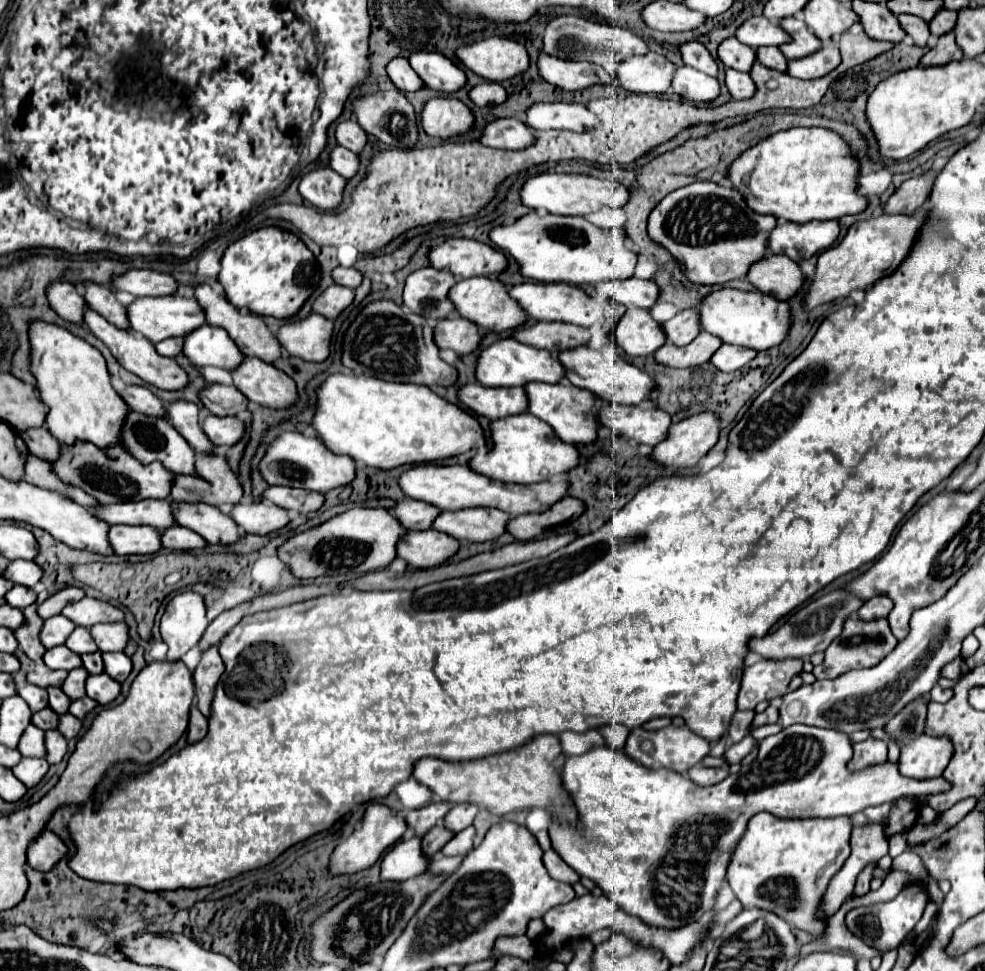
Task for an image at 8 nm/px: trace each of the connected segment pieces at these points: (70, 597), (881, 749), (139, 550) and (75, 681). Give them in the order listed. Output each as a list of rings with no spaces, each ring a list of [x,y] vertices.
[[[67,587],[67,589],[57,591],[55,595],[51,595],[45,603],[39,605],[37,611],[39,611],[39,615],[41,615],[43,619],[49,619],[49,617],[53,617],[53,615],[59,615],[65,605],[75,603],[75,601],[79,601],[79,599],[83,599],[83,597],[85,597],[85,591],[83,591],[81,587]]]
[[[865,739],[861,743],[853,745],[853,759],[851,759],[851,769],[863,769],[869,765],[883,763],[887,759],[887,743],[881,739]]]
[[[111,525],[109,541],[117,555],[153,555],[161,549],[159,531],[153,527]]]
[[[79,667],[79,669],[73,669],[69,675],[67,675],[67,679],[65,679],[65,683],[63,683],[63,693],[67,693],[67,697],[71,697],[73,701],[75,699],[81,699],[83,695],[85,695],[85,679],[87,679],[89,675],[87,675],[87,671],[83,671],[83,667]]]

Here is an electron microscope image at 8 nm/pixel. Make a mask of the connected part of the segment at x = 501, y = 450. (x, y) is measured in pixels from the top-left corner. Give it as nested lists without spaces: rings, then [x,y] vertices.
[[[531,413],[513,415],[507,419],[497,419],[491,423],[491,439],[493,445],[485,447],[479,455],[475,455],[469,465],[487,477],[493,477],[503,483],[539,483],[551,475],[567,473],[579,465],[579,451],[575,445],[563,443],[547,423],[537,419]]]

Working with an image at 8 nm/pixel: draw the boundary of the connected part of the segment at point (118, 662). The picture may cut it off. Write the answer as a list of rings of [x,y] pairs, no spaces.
[[[103,653],[103,661],[105,661],[105,673],[123,683],[129,673],[131,673],[131,659],[125,653]]]

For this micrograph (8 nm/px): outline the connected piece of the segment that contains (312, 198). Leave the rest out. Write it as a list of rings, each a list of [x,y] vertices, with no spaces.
[[[325,167],[325,169],[315,169],[315,171],[307,173],[301,179],[299,193],[309,203],[313,203],[313,207],[331,211],[341,205],[345,185],[347,185],[345,177],[335,173],[331,167]]]

